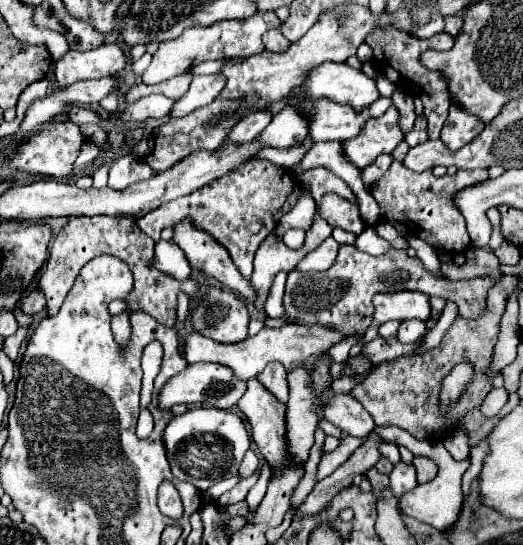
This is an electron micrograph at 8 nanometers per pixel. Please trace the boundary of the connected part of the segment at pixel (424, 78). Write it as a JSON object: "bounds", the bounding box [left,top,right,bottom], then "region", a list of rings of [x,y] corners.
{"bounds":[367,30,455,140],"region":[[[375,30],[375,34],[371,34],[371,38],[367,38],[367,44],[373,48],[373,66],[385,74],[397,88],[405,88],[411,90],[413,94],[417,94],[423,100],[423,114],[427,118],[427,134],[429,140],[439,140],[441,138],[441,128],[447,120],[447,110],[451,104],[451,96],[447,90],[447,78],[441,72],[429,70],[421,64],[421,54],[425,50],[449,50],[453,46],[455,38],[447,32],[439,32],[427,40],[423,38],[415,38],[409,36],[401,30]]]}

